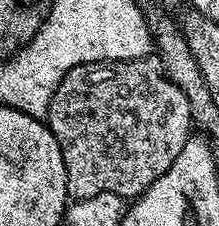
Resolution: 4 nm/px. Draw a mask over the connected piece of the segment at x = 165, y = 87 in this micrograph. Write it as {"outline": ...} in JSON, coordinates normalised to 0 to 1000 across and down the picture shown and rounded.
{"outline":[[[680,243],[635,252],[607,270],[498,270],[489,279],[416,288],[361,288],[315,314],[292,336],[283,367],[265,367],[265,403],[228,438],[228,473],[210,549],[224,580],[265,615],[265,650],[283,650],[283,704],[301,721],[301,810],[311,814],[311,867],[329,881],[411,881],[411,863],[466,863],[470,854],[516,854],[571,881],[616,881],[639,858],[662,854],[813,704],[813,668],[854,633],[868,593],[881,584],[886,549],[872,518],[868,465],[854,456],[849,420],[781,363],[781,350],[749,323],[744,283],[726,248]]]}

